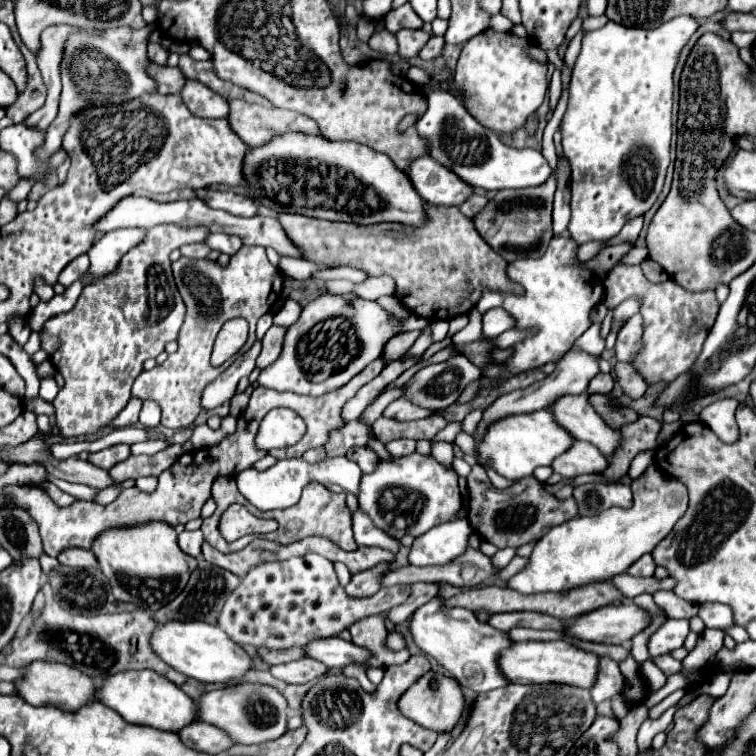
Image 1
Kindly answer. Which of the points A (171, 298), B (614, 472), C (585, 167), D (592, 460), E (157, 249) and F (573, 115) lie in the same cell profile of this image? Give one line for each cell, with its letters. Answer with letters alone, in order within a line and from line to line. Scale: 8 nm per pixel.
A E
B
C F
D

